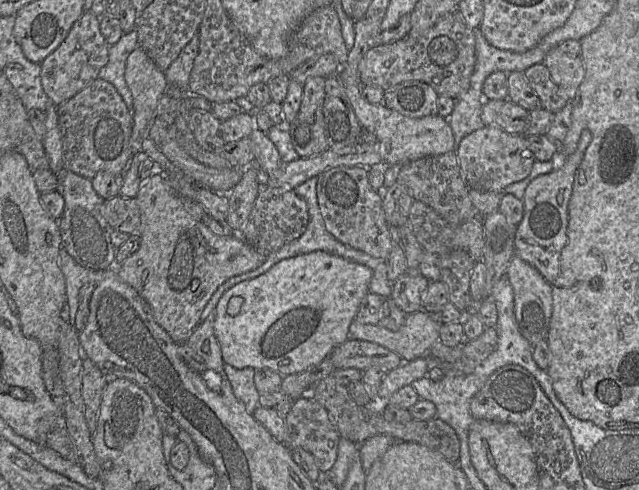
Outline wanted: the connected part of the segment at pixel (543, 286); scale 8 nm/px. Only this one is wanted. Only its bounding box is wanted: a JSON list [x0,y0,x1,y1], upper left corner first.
[506,254,553,346]

